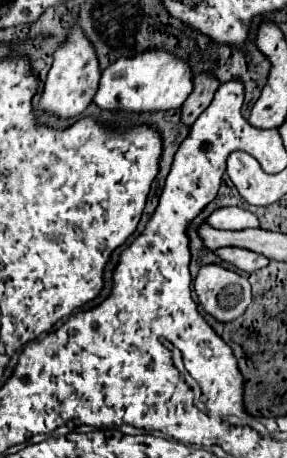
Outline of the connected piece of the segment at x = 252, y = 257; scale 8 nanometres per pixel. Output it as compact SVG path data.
M219 248L215 250L225 262L233 264L235 268L243 270L243 272L255 272L259 268L265 268L269 264L269 260L263 254L245 250L245 248Z

